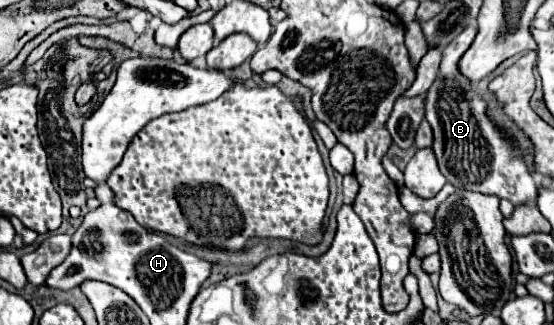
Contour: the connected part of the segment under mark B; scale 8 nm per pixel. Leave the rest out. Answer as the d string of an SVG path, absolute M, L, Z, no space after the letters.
M468 26L452 44L444 48L440 74L426 94L426 120L434 132L432 150L436 154L440 172L454 188L492 194L510 200L514 206L536 204L538 188L530 170L522 162L518 148L508 142L492 122L488 122L484 116L486 104L476 96L476 90L470 90L472 84L468 84L468 80L464 80L464 76L458 72L458 60L470 48L476 32L478 30L474 26Z

